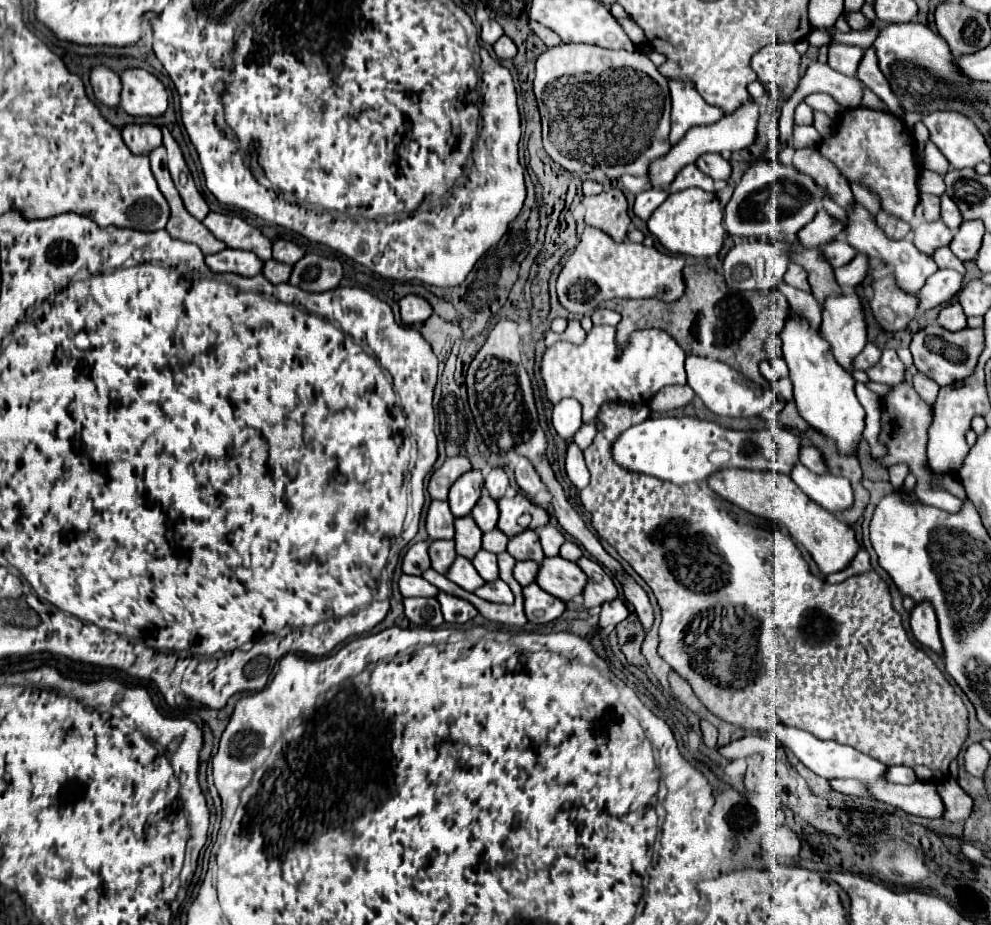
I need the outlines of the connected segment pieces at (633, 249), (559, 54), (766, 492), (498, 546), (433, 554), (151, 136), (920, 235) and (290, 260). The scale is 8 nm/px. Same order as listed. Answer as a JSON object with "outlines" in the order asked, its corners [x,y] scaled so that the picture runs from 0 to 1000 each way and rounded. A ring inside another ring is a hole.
{"outlines":[[[[590,245],[584,265],[578,276],[568,286],[562,299],[562,321],[564,328],[582,341],[596,338],[604,328],[613,323],[665,323],[673,328],[687,322],[691,308],[687,299],[689,278],[673,276],[661,267],[651,267],[647,263],[621,263],[608,250],[600,245]]],[[[566,46],[544,59],[538,94],[548,133],[548,159],[554,170],[572,185],[596,185],[602,181],[615,194],[623,194],[627,189],[653,191],[653,183],[661,170],[669,170],[677,161],[677,103],[673,85],[665,81],[651,59],[588,46]]],[[[728,507],[715,518],[715,526],[728,535],[730,539],[742,544],[744,548],[778,563],[784,563],[796,572],[796,578],[806,585],[826,611],[828,619],[837,622],[847,615],[853,615],[857,606],[867,596],[867,587],[863,583],[861,572],[847,563],[843,557],[826,548],[820,539],[814,539],[806,526],[796,518],[796,514],[782,509],[750,509],[750,507]]],[[[497,572],[497,574],[487,578],[487,594],[489,596],[497,596],[499,600],[512,596],[512,587],[514,587],[514,581],[504,572]],[[491,591],[497,591],[497,594],[491,594]]],[[[435,585],[433,587],[433,602],[435,602],[435,613],[441,619],[449,622],[449,617],[455,613],[455,609],[461,602],[459,587],[457,585]]],[[[126,135],[122,139],[122,148],[136,168],[150,168],[156,159],[164,157],[162,139],[156,135]]],[[[941,239],[941,241],[929,241],[921,248],[921,263],[927,271],[933,276],[941,276],[948,267],[958,265],[962,258],[962,252],[952,239]]],[[[277,261],[275,263],[275,280],[290,284],[290,286],[298,286],[304,278],[306,278],[306,269],[294,261]]]]}

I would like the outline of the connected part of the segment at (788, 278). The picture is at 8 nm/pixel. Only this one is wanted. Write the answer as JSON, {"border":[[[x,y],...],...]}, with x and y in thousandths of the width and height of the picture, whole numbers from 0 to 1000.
{"border":[[[796,284],[794,297],[792,297],[792,306],[798,310],[804,310],[808,315],[816,315],[816,306],[814,306],[814,293],[810,289],[806,289],[804,284]]]}

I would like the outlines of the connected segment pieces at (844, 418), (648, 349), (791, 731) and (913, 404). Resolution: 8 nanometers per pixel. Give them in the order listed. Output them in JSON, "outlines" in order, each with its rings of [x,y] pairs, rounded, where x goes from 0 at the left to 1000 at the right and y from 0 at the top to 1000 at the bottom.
{"outlines":[[[[796,345],[786,364],[790,369],[806,449],[816,457],[816,462],[841,477],[847,492],[865,492],[873,464],[873,446],[861,423],[863,410],[841,388],[837,373],[830,371],[826,358],[820,358],[812,345]]],[[[598,354],[590,371],[560,371],[552,375],[546,388],[546,410],[550,429],[556,438],[578,429],[588,440],[588,455],[602,451],[610,436],[647,436],[655,434],[673,416],[693,416],[689,405],[691,382],[671,358],[641,358],[637,362],[637,377],[623,388],[621,354]]],[[[782,784],[780,786],[780,795],[794,808],[798,810],[804,821],[816,829],[820,836],[824,836],[826,840],[839,844],[839,842],[863,842],[867,844],[869,849],[873,849],[873,853],[885,864],[885,866],[891,866],[891,868],[897,868],[901,872],[907,872],[919,881],[927,881],[927,883],[950,883],[952,879],[952,868],[950,868],[950,862],[946,859],[946,853],[941,846],[931,846],[931,844],[925,844],[921,849],[903,849],[899,844],[893,842],[893,836],[895,836],[895,829],[875,816],[871,816],[869,812],[861,810],[861,808],[855,808],[855,805],[849,805],[849,803],[841,803],[841,801],[830,801],[830,799],[822,799],[822,795],[810,790],[810,788],[804,788],[804,786],[796,786],[796,784]]],[[[909,414],[909,416],[903,416],[901,423],[889,434],[889,477],[895,481],[897,485],[897,492],[891,494],[887,501],[891,505],[897,505],[897,503],[903,503],[903,501],[915,501],[919,511],[925,516],[925,524],[923,524],[923,533],[925,537],[935,544],[935,546],[941,546],[941,548],[948,548],[956,555],[964,555],[968,552],[970,544],[966,537],[962,537],[960,533],[952,531],[952,529],[943,529],[939,526],[939,514],[941,509],[937,507],[935,503],[935,494],[933,494],[933,481],[935,481],[935,462],[939,459],[939,453],[941,453],[941,444],[937,438],[931,436],[931,431],[925,427],[925,423],[919,418],[919,414]]]]}

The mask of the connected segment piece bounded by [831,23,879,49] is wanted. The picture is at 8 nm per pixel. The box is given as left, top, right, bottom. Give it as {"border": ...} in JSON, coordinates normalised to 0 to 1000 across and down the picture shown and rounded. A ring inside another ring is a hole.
{"border":[[[887,25],[879,27],[875,34],[859,34],[859,36],[849,36],[847,31],[839,29],[839,36],[841,36],[841,44],[851,44],[851,46],[861,46],[869,53],[873,51],[879,51],[881,44],[885,42],[885,36],[887,36]]]}

